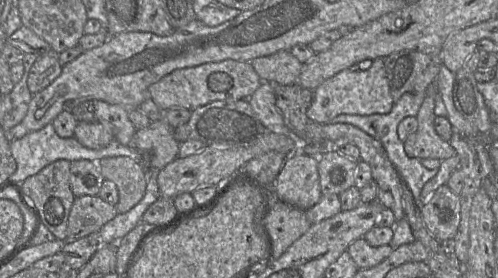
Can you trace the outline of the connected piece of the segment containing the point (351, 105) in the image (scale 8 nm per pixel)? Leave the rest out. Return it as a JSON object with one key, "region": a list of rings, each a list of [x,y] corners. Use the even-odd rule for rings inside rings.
{"region":[[[376,58],[371,63],[362,61],[357,65],[351,65],[349,68],[322,82],[313,90],[313,94],[313,100],[307,110],[307,116],[319,124],[331,123],[340,114],[362,116],[387,114],[392,110],[394,105],[383,58]],[[364,64],[370,65],[368,68],[360,69],[360,67],[364,67]]]}

